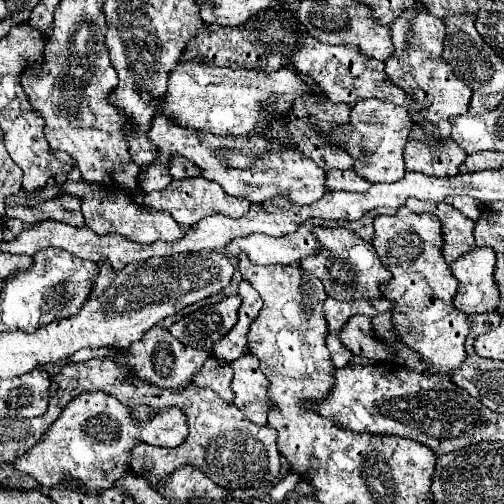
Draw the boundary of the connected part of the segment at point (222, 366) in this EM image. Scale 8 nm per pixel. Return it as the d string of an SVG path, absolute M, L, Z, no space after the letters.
M211 356L207 362L205 362L205 370L197 372L195 376L195 384L201 386L201 388L211 388L215 390L227 404L233 404L235 400L235 394L231 390L231 366L225 362L225 360L219 360L215 356Z

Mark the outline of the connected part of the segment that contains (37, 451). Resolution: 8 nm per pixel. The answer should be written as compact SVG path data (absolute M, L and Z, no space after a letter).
M89 392L69 402L61 416L47 428L43 438L31 446L29 452L17 456L13 466L19 474L35 478L41 486L67 482L71 488L81 492L91 492L91 488L93 492L107 490L129 470L129 450L137 442L173 448L185 440L185 432L187 420L177 406L161 410L153 420L139 424L129 418L127 406L123 406L115 396Z

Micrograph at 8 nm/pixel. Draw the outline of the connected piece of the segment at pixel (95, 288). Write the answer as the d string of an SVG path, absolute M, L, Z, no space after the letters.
M107 260L101 262L101 264L97 264L97 266L99 266L99 274L91 282L91 294L93 296L101 296L111 286L111 282L115 280L115 270L113 270L113 266Z

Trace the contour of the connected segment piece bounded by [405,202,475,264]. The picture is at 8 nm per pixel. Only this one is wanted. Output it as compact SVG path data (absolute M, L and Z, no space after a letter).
M405 202L411 212L431 212L439 218L443 230L443 258L447 264L475 248L473 228L475 222L463 216L447 202Z

